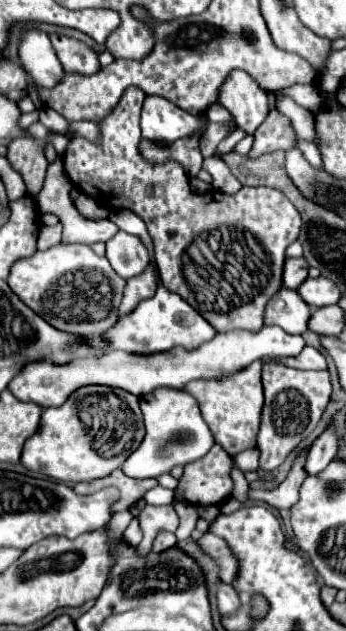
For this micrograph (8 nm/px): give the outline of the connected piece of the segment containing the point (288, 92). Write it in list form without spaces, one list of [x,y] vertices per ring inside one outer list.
[[[294,84],[292,86],[279,89],[273,92],[275,98],[289,96],[299,105],[311,112],[318,110],[322,103],[322,98],[318,90],[312,85]]]

